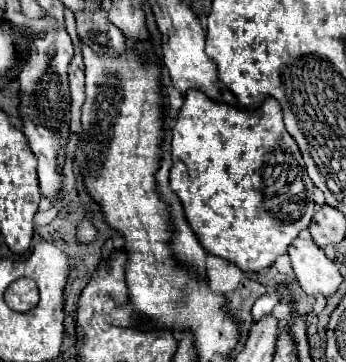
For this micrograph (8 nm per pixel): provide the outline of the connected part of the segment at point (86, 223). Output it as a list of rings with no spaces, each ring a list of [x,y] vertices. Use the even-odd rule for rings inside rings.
[[[84,218],[78,224],[78,238],[80,238],[80,242],[90,242],[96,238],[96,228],[92,226],[92,222],[88,218]]]

